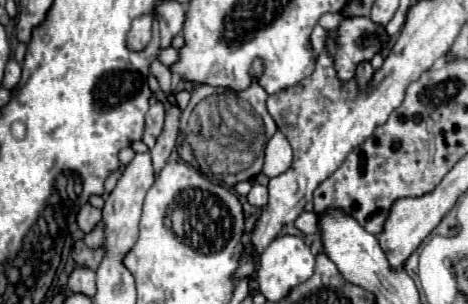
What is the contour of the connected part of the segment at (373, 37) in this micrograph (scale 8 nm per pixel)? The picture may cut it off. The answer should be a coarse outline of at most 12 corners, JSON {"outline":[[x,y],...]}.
{"outline":[[345,16],[327,30],[327,52],[341,82],[353,80],[389,44],[383,24]]}

